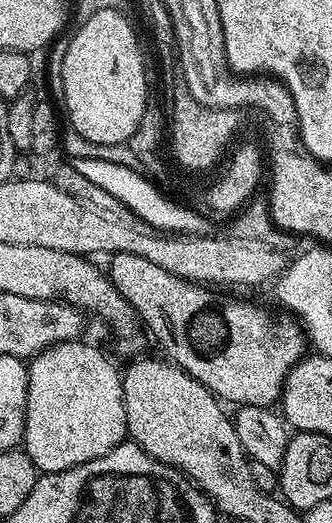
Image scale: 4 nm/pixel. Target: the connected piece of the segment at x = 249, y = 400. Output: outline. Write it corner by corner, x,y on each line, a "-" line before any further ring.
116,253
107,267
110,282
125,296
126,302
133,308
136,319
149,327
148,335
161,343
161,348
172,363
179,365
191,378
213,391
222,401
230,400
233,406
268,408
276,405
285,388
285,379
289,372
303,359
307,349
307,333
296,319
281,316
268,316
261,308
253,304
244,304
241,300
228,300
220,296
220,291
204,284
195,284
175,274
167,274
163,266
139,258
139,254

